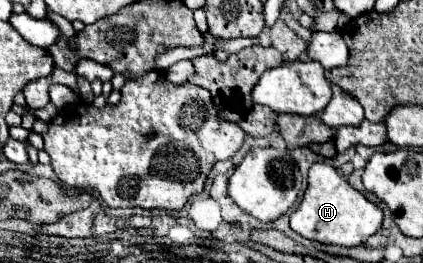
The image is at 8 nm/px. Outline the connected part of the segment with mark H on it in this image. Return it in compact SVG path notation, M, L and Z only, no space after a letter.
M314 163L308 173L308 187L300 207L290 215L290 227L312 241L354 247L366 243L382 225L382 209L356 191L344 175L326 163Z

